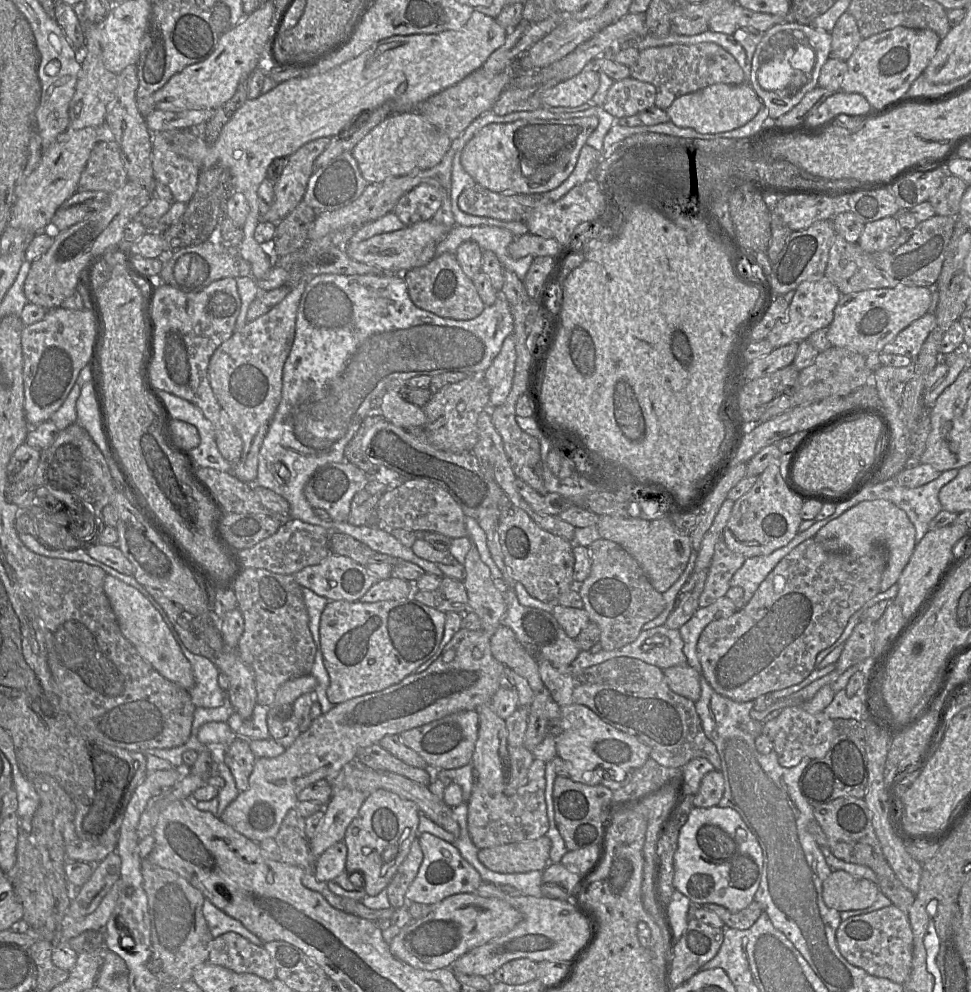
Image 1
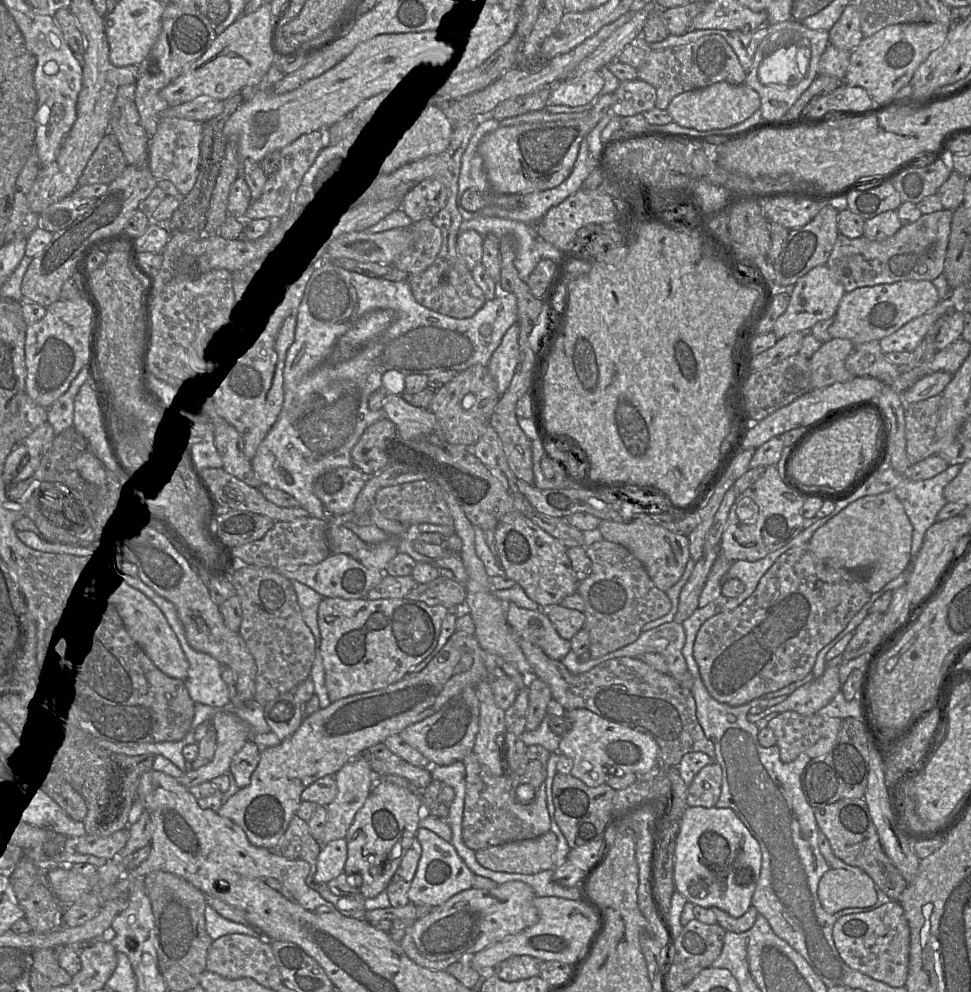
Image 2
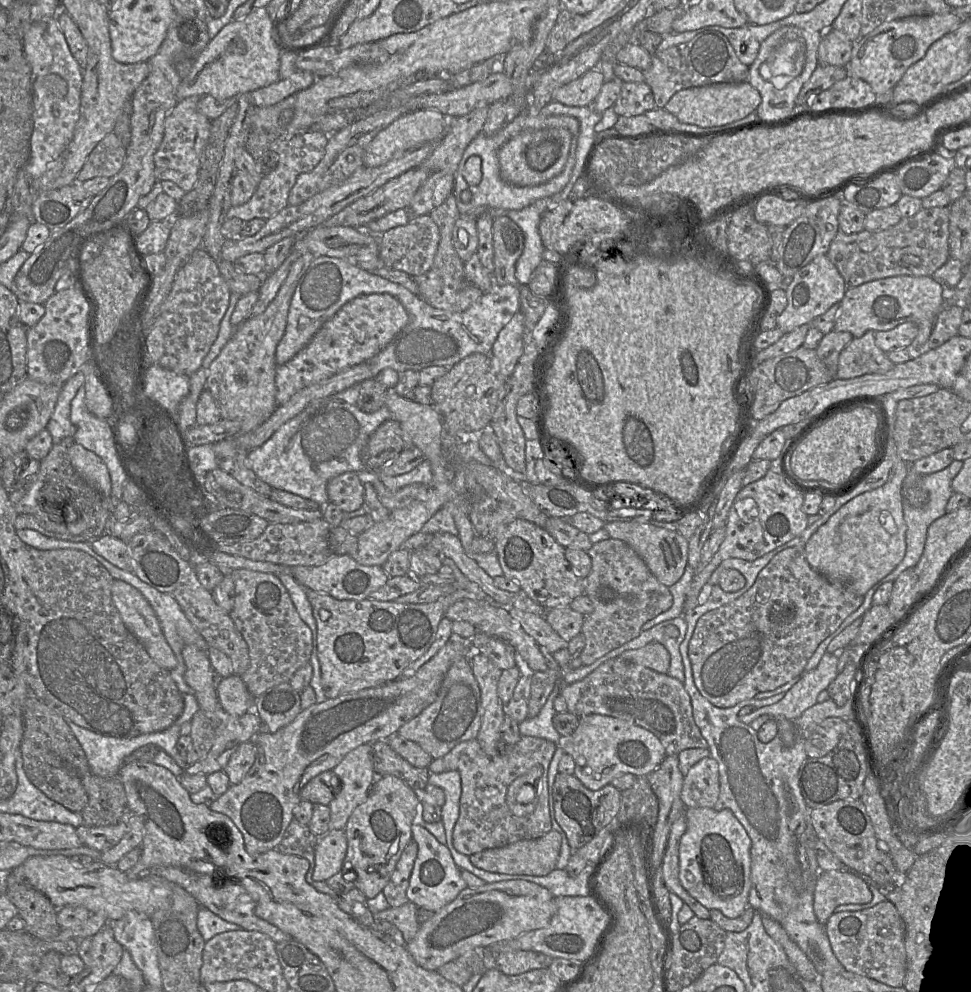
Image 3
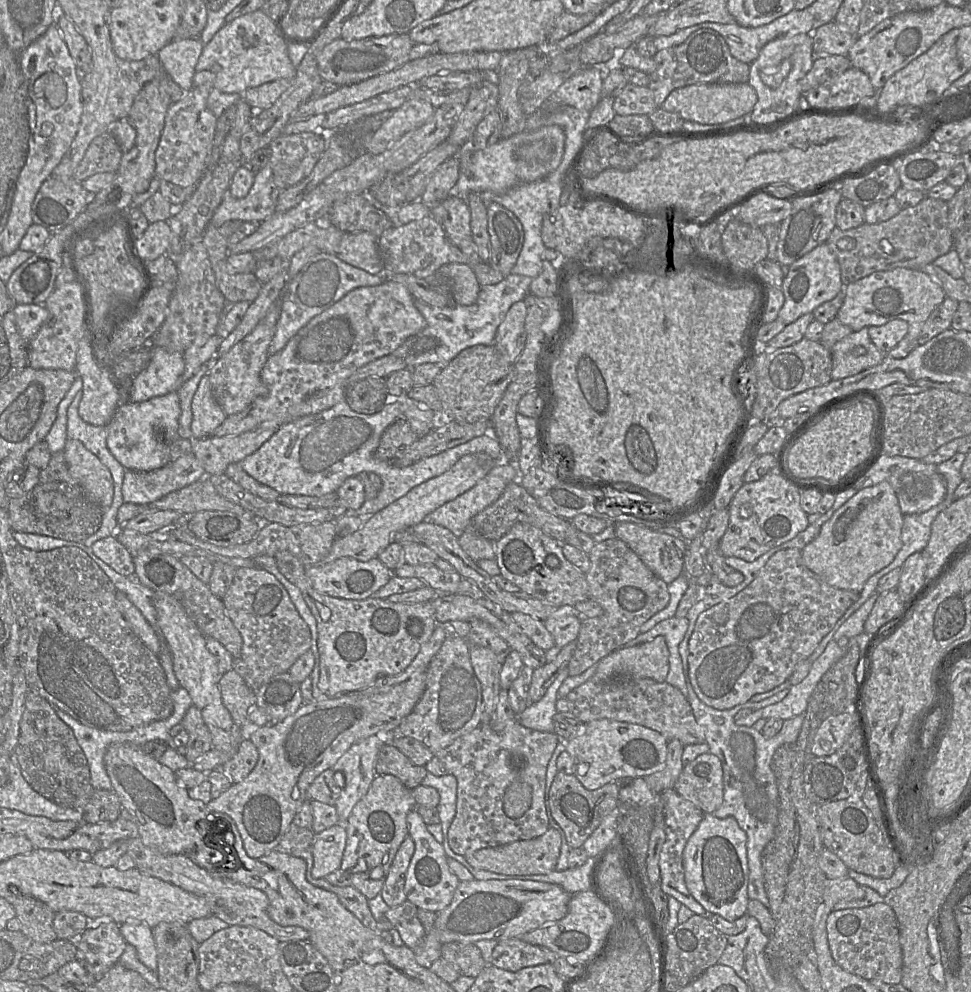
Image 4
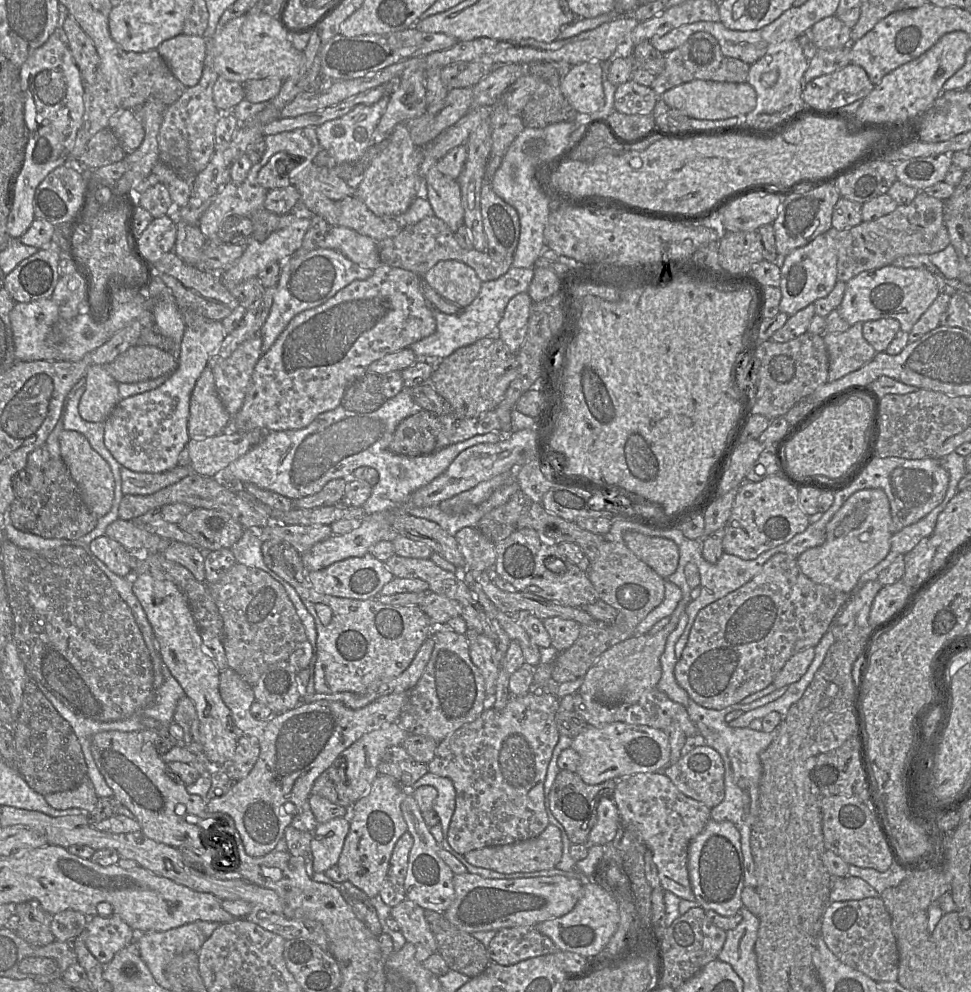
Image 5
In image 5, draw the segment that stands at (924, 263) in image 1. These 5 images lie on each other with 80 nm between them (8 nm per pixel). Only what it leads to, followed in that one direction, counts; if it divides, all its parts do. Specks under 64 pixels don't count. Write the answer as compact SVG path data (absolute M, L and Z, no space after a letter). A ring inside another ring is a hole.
M921 191L915 199L906 205L899 205L893 212L873 221L845 230L831 227L828 235L833 240L837 255L837 279L848 282L861 272L875 270L892 265L898 257L905 255L931 255L944 250L950 244L945 225L945 203Z

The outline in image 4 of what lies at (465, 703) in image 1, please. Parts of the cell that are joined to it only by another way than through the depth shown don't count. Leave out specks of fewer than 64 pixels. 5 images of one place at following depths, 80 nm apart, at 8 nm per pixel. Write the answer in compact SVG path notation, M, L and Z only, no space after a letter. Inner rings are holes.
M425 670L378 694L313 700L282 721L259 727L250 736L258 750L256 765L244 780L206 804L208 810L225 813L234 820L251 858L265 856L278 847L302 804L309 801L306 791L314 779L332 768L357 742L372 735L397 732L401 721L422 697L426 678Z

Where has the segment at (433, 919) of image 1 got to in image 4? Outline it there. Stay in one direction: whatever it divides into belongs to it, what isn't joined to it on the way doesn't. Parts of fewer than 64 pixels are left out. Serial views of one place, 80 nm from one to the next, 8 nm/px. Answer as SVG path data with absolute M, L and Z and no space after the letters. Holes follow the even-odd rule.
M516 878L460 881L451 903L440 912L435 912L434 927L415 949L415 960L419 965L430 968L435 960L442 957L441 947L445 943L517 938L552 924L566 916L571 896L560 886L547 882Z

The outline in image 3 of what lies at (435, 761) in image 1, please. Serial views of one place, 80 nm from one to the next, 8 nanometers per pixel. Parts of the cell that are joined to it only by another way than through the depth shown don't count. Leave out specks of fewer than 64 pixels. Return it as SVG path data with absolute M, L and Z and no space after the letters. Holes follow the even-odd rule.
M460 658L448 669L436 699L419 715L402 725L397 734L416 742L432 759L447 754L457 744L476 739L481 726L480 688L473 675L469 658Z

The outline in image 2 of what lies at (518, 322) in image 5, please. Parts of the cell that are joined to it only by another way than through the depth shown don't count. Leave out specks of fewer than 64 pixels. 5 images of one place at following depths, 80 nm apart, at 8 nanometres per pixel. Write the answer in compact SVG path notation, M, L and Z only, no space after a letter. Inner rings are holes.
M516 322L506 331L487 364L500 396L508 389L519 361L518 337L519 324Z

